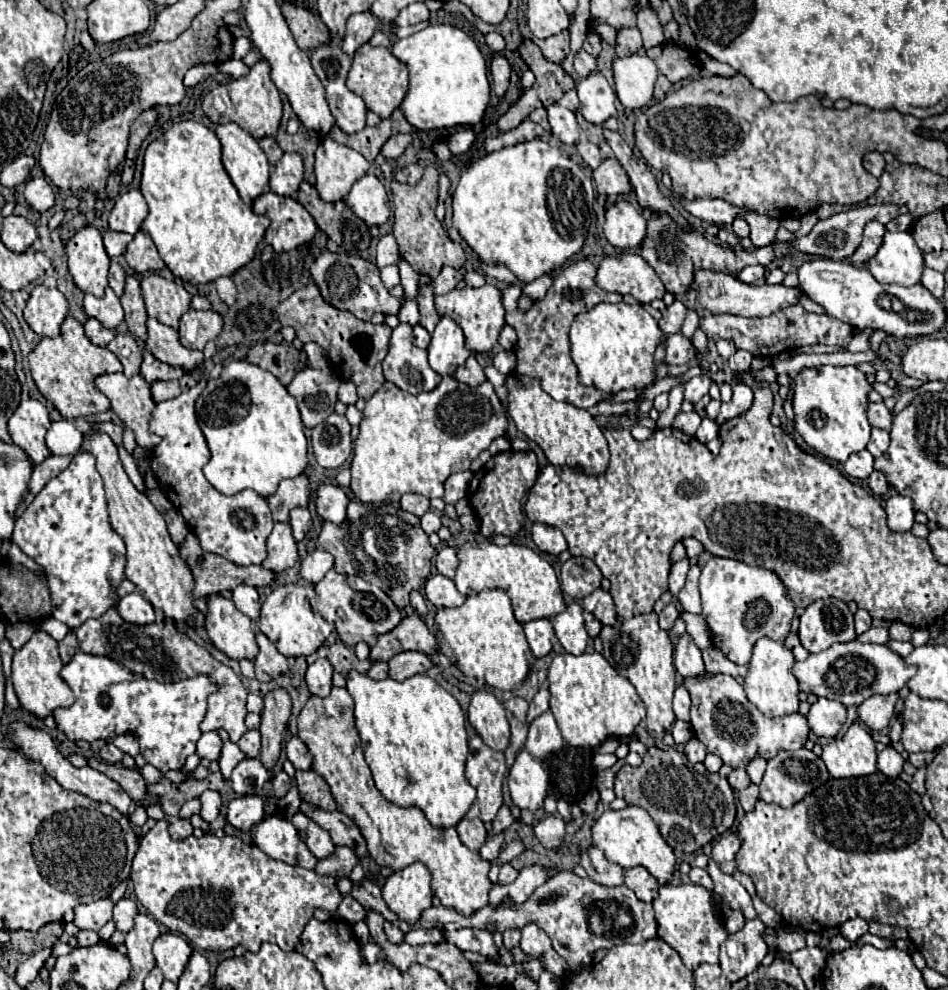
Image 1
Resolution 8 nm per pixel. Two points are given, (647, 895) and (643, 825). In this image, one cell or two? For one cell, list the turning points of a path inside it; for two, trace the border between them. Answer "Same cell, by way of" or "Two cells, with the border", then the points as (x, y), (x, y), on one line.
Two cells, with the border (625, 870), (631, 869), (632, 867), (645, 867), (650, 872), (650, 875), (653, 875), (656, 878), (656, 881), (658, 881), (660, 885)

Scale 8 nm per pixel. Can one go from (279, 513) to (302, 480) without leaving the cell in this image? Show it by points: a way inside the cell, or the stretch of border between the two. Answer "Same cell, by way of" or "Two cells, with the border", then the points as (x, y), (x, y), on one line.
Same cell, by way of (299, 493)

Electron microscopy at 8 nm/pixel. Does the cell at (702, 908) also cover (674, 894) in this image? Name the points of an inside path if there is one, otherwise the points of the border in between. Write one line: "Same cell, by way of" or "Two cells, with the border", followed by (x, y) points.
Same cell, by way of (685, 892)

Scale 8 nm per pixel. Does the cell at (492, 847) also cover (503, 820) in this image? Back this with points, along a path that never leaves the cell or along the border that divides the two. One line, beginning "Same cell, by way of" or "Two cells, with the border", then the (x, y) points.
Two cells, with the border (491, 833), (494, 834), (499, 833), (500, 831), (505, 831)

